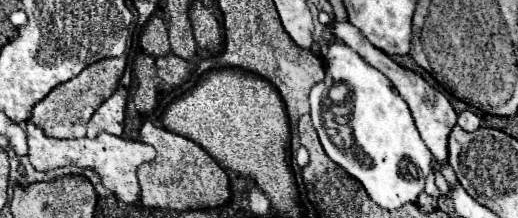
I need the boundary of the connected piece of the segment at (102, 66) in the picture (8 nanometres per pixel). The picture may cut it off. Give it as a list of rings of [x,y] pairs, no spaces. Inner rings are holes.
[[[126,56],[106,58],[106,60],[100,60],[96,64],[90,64],[76,78],[72,78],[72,80],[68,80],[64,84],[58,84],[44,100],[40,100],[34,106],[32,116],[30,116],[28,122],[40,126],[44,130],[44,134],[50,136],[50,138],[86,136],[86,124],[88,124],[90,116],[118,88],[120,76],[124,72],[124,66],[126,66]]]

